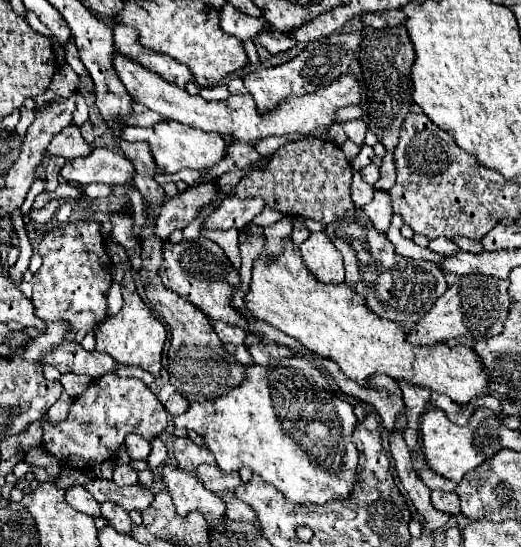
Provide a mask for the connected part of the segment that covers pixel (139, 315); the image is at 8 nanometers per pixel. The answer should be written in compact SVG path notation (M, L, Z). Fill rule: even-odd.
M126 271L126 275L124 275L122 295L124 295L124 305L122 305L120 313L108 317L96 329L96 349L102 353L108 353L116 363L138 365L138 367L146 369L148 373L152 373L154 377L158 377L160 367L162 367L162 349L166 343L166 329L152 315L152 311L146 307L146 303L140 299L140 295L136 293L130 271Z

